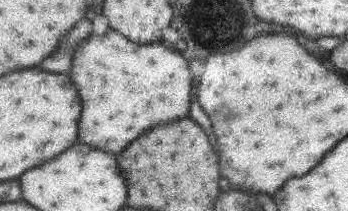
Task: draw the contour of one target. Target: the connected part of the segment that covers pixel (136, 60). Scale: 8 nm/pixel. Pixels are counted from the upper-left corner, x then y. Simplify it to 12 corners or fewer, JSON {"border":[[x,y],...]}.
{"border":[[116,31],[70,65],[78,141],[120,153],[188,115],[188,63]]}

